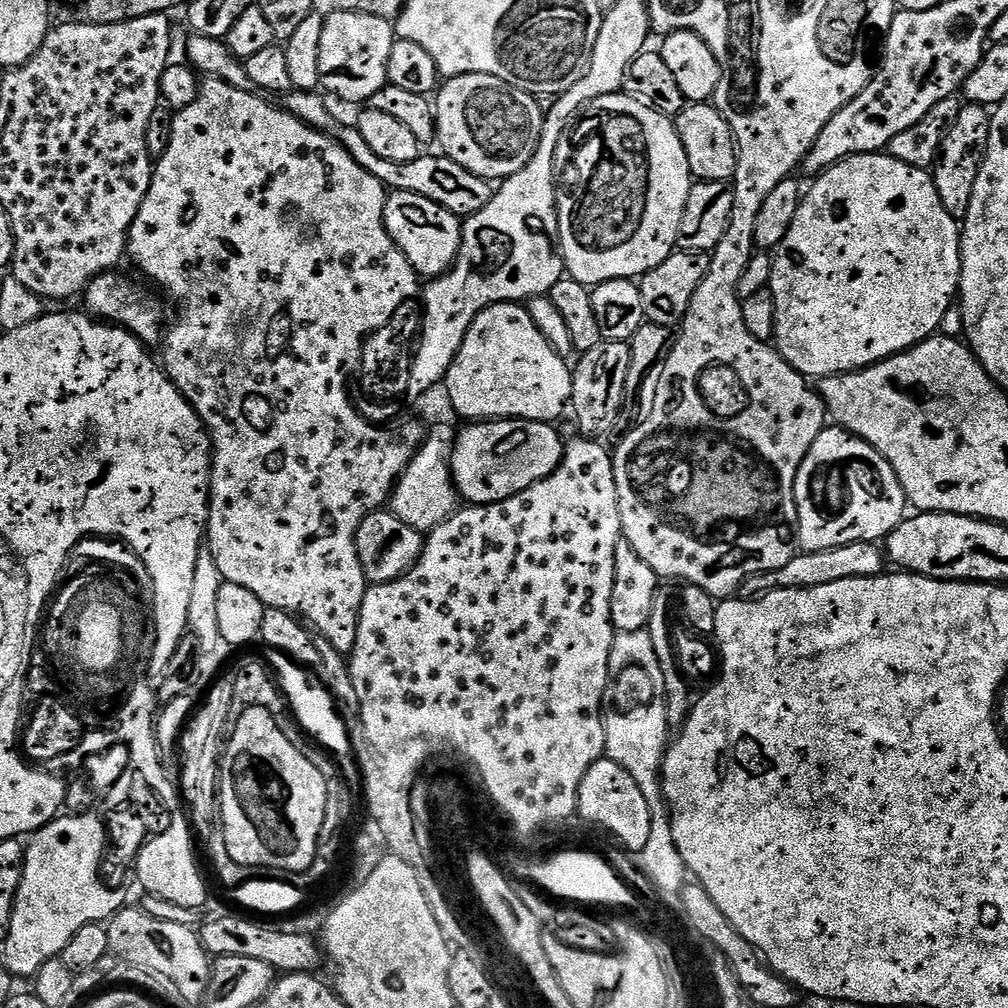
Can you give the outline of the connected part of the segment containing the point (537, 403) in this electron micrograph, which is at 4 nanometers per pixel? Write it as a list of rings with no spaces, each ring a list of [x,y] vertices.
[[[519,303],[492,304],[474,318],[466,338],[450,366],[446,377],[448,400],[464,422],[490,420],[542,420],[556,422],[569,407],[572,399],[572,368],[565,357],[559,356],[542,338],[542,330],[534,326],[527,307]]]

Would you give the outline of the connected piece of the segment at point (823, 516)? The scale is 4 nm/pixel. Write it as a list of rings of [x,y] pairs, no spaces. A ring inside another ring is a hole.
[[[826,426],[820,431],[818,438],[814,438],[814,446],[810,446],[796,475],[794,498],[798,544],[806,552],[830,550],[867,540],[883,541],[904,521],[910,508],[890,462],[886,462],[886,458],[882,458],[882,454],[878,454],[874,446],[839,426]]]

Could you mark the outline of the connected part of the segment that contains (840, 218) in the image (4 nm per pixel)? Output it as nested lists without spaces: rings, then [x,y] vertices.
[[[867,152],[865,156],[852,156],[848,160],[838,162],[832,168],[827,168],[825,172],[820,173],[811,181],[812,189],[803,193],[800,205],[798,206],[798,214],[794,214],[794,222],[790,226],[790,230],[786,234],[786,238],[781,242],[779,248],[775,249],[774,256],[776,261],[772,264],[772,285],[770,291],[774,298],[774,306],[776,307],[776,335],[774,337],[774,347],[780,353],[790,367],[800,373],[805,378],[823,378],[826,376],[843,376],[845,372],[857,372],[859,368],[868,368],[872,364],[882,362],[886,358],[896,356],[900,352],[906,351],[908,348],[914,347],[915,344],[921,344],[923,340],[928,337],[937,335],[940,332],[940,323],[946,317],[946,312],[953,310],[954,305],[958,300],[958,293],[960,291],[960,238],[962,235],[961,225],[954,217],[946,210],[946,206],[942,206],[942,198],[938,198],[938,190],[936,189],[936,182],[931,171],[923,168],[915,168],[914,166],[906,166],[906,162],[898,162],[887,154],[880,152]]]

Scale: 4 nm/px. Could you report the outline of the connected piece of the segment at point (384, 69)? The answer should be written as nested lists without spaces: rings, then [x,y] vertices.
[[[336,10],[333,16],[329,15],[325,19],[322,32],[318,66],[323,91],[333,92],[338,99],[348,104],[363,105],[371,101],[372,96],[388,83],[388,63],[393,43],[393,21],[365,12]]]

